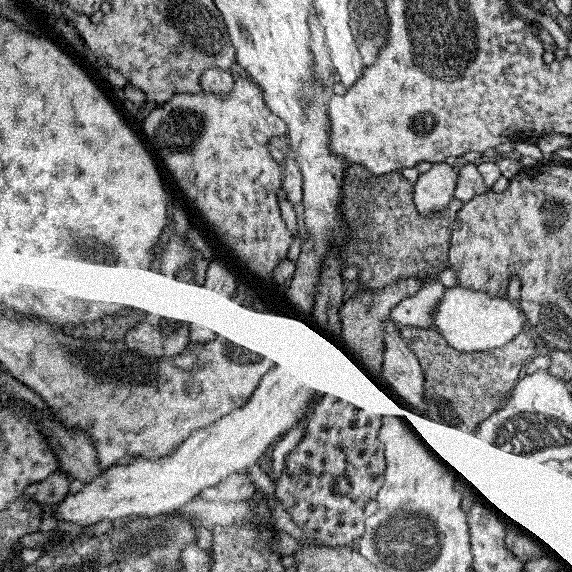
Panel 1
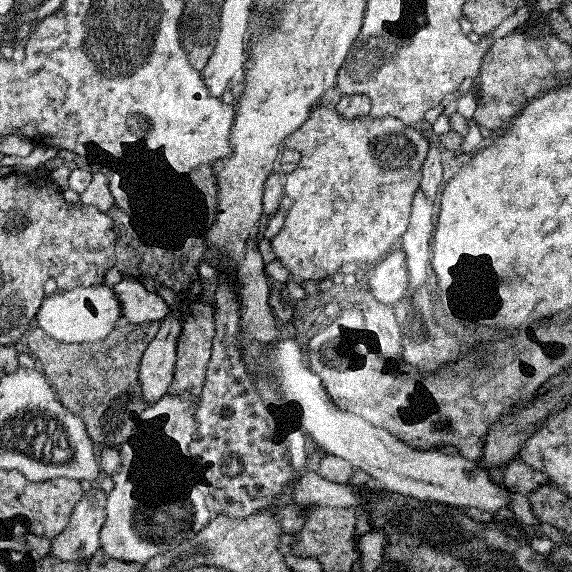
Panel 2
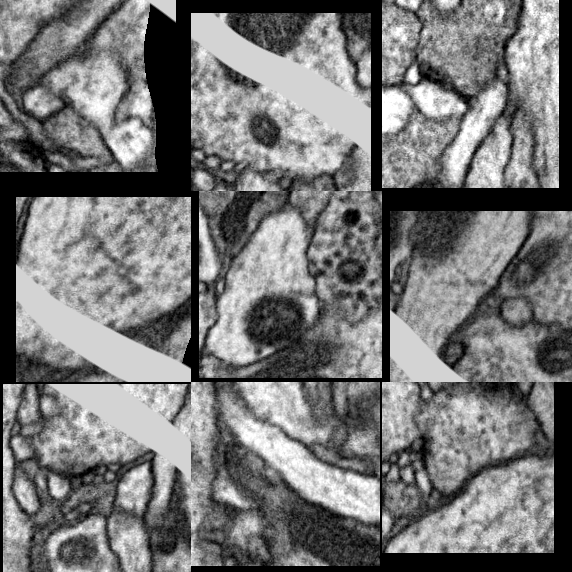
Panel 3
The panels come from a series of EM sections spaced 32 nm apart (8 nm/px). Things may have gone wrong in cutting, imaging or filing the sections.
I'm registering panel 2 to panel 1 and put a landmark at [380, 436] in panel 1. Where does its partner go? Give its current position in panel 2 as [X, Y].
[198, 424]

